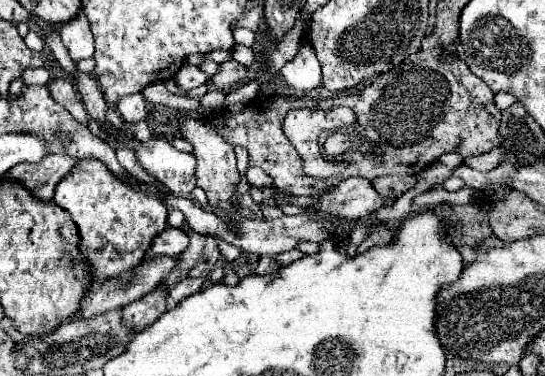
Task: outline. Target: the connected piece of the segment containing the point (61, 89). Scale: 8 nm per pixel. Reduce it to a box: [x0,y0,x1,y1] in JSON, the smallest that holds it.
[48,79,88,123]

